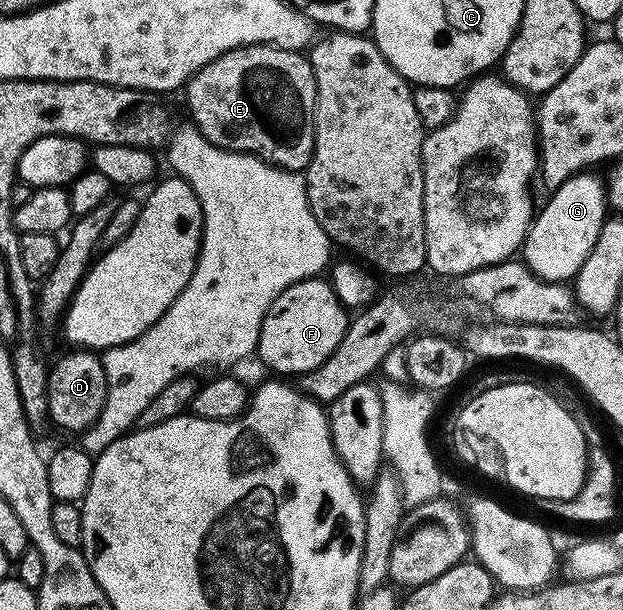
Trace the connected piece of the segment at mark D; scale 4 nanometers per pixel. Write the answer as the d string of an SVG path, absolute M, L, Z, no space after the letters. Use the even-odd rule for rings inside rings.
M69 349L69 352L49 369L47 381L47 405L49 421L61 431L84 433L103 413L107 401L107 373L102 356L93 349Z

